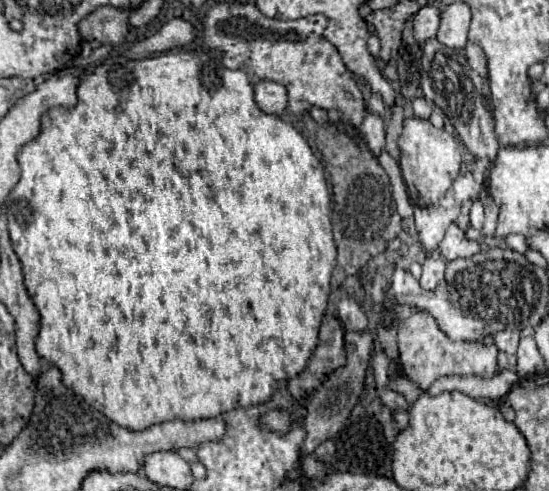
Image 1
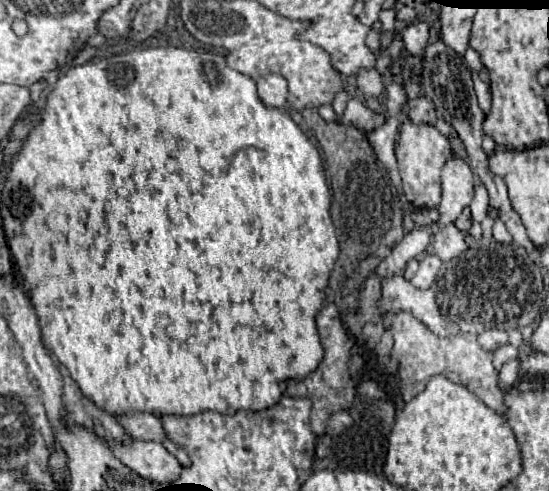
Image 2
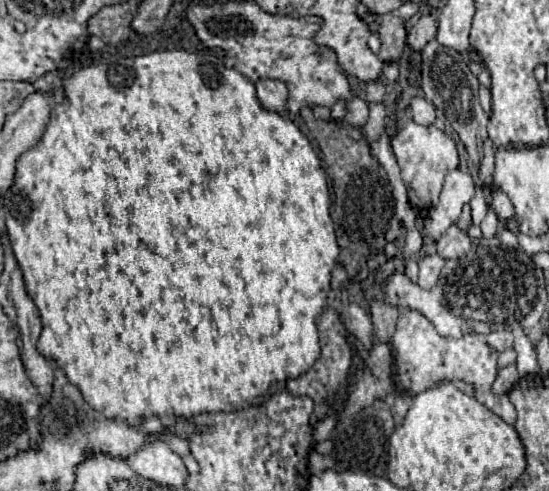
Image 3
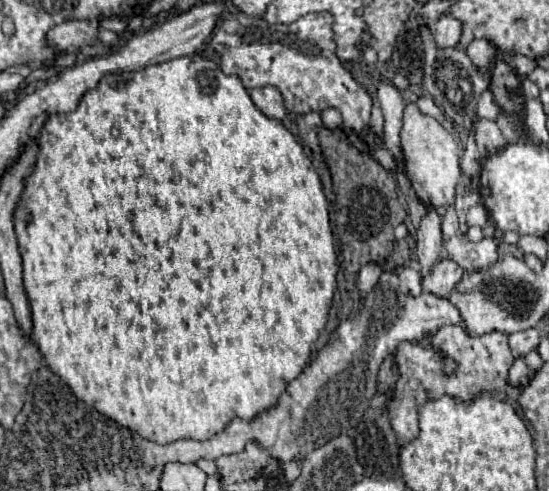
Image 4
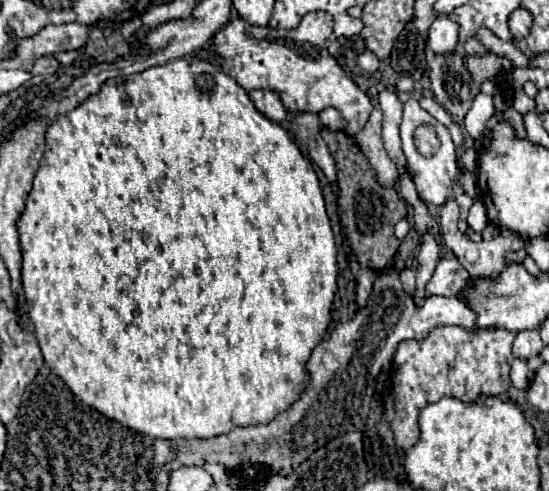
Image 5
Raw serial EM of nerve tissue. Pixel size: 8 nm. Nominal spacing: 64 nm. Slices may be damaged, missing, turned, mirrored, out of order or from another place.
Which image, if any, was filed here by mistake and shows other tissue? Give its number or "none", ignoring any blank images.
none

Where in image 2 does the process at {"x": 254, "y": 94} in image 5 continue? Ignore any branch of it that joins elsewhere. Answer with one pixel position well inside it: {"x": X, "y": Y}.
{"x": 272, "y": 88}

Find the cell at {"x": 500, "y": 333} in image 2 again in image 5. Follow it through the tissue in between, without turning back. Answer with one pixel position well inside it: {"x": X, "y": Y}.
{"x": 527, "y": 344}

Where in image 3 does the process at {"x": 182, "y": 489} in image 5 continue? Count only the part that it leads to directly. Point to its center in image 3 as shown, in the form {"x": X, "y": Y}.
{"x": 155, "y": 461}

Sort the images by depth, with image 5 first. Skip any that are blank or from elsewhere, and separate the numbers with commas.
5, 4, 1, 3, 2

